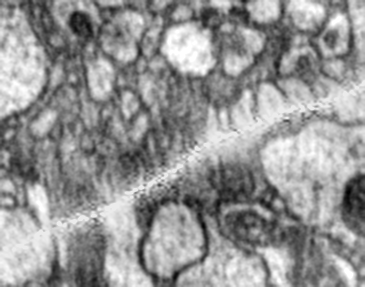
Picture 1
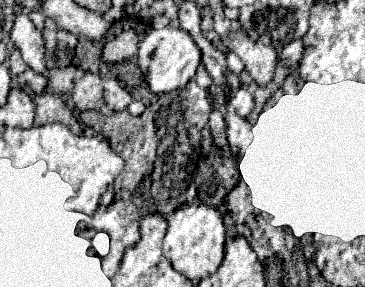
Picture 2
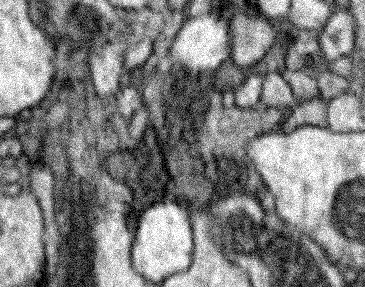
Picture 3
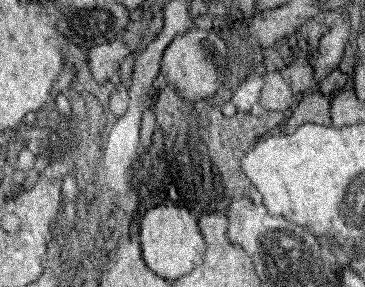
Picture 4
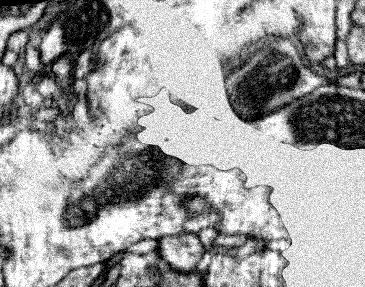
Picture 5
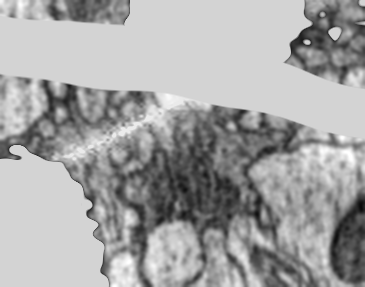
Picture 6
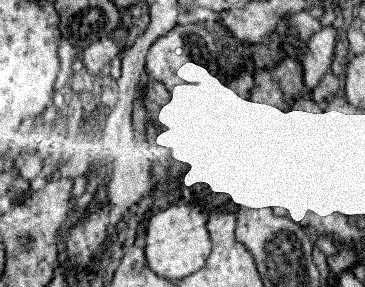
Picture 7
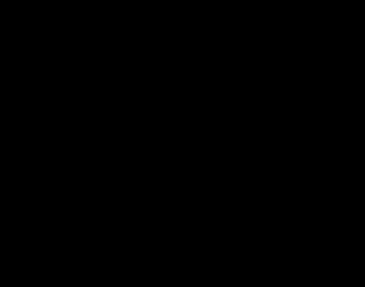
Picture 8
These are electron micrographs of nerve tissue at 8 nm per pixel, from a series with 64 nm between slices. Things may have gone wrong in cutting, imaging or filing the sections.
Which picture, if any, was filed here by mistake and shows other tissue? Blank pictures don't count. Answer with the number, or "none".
5

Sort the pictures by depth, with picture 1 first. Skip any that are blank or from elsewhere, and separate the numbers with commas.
1, 3, 6, 2, 4, 7

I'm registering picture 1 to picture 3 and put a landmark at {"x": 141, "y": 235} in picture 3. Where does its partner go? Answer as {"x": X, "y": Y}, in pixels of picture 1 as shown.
{"x": 153, "y": 233}

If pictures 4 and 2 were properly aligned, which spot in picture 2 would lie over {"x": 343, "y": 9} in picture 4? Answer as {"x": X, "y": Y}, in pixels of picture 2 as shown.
{"x": 21, "y": 9}

